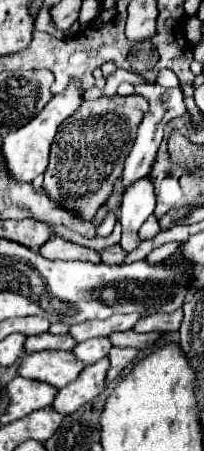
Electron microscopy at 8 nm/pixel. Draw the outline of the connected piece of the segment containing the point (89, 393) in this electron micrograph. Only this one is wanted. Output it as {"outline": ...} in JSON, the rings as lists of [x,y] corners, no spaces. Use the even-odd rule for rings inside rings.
{"outline":[[[102,358],[92,366],[86,366],[78,380],[70,382],[68,386],[64,386],[58,396],[54,398],[52,406],[56,406],[58,412],[70,414],[76,412],[80,406],[84,406],[86,402],[94,400],[104,388],[106,388],[106,372],[110,368],[110,360]]]}

